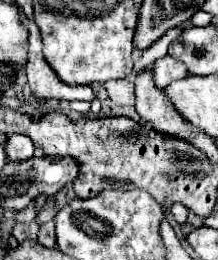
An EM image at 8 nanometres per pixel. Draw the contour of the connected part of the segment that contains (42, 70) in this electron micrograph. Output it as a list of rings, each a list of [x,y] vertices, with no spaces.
[[[23,17],[23,23],[27,23],[27,29],[29,29],[29,63],[27,63],[27,69],[25,69],[25,73],[27,73],[27,77],[29,77],[29,87],[31,87],[31,91],[33,91],[33,95],[37,97],[37,99],[67,99],[67,101],[93,101],[95,99],[95,93],[93,93],[93,89],[89,87],[89,85],[63,85],[63,81],[57,77],[57,73],[53,73],[53,69],[51,69],[51,65],[45,61],[45,57],[43,57],[43,51],[41,51],[41,35],[39,35],[39,27],[33,23],[33,21],[25,21],[25,17]]]

